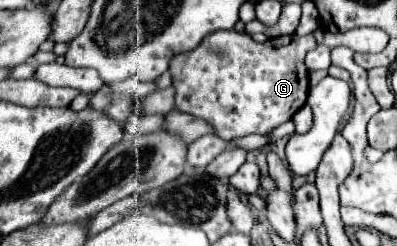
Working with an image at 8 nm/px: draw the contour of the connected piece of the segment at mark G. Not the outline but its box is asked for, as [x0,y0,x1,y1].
[170,31,316,139]

